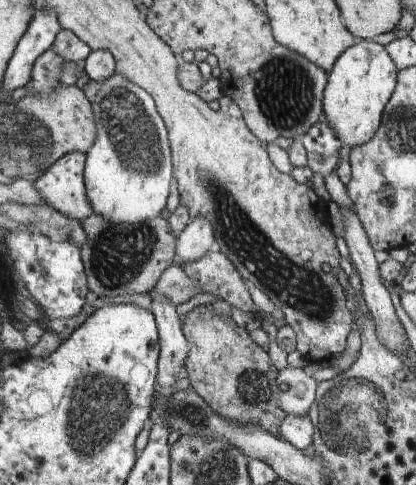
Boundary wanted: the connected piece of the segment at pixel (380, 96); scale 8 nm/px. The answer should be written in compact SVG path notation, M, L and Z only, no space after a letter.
M365 39L347 48L327 74L323 115L346 145L355 147L371 140L382 124L386 105L393 97L399 70L389 57L385 45Z

